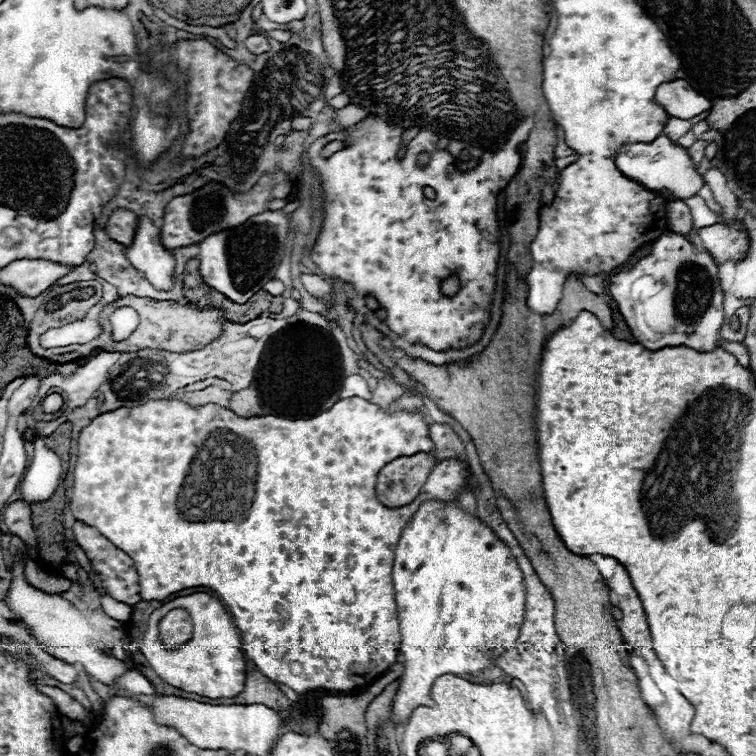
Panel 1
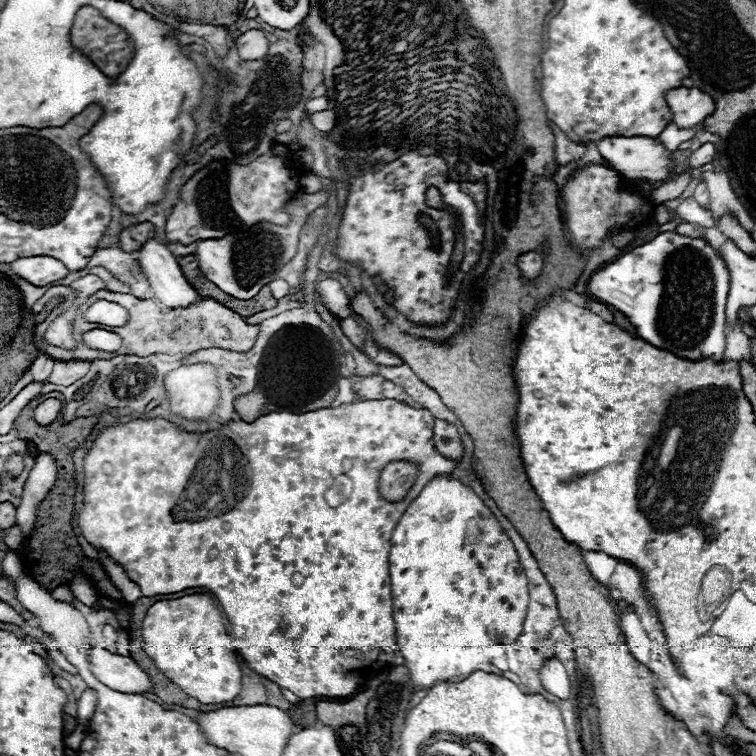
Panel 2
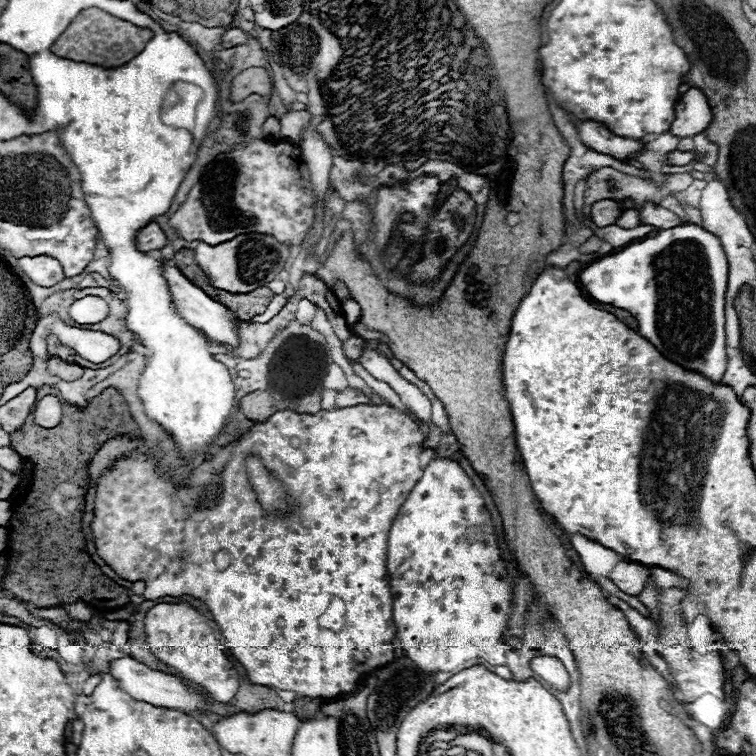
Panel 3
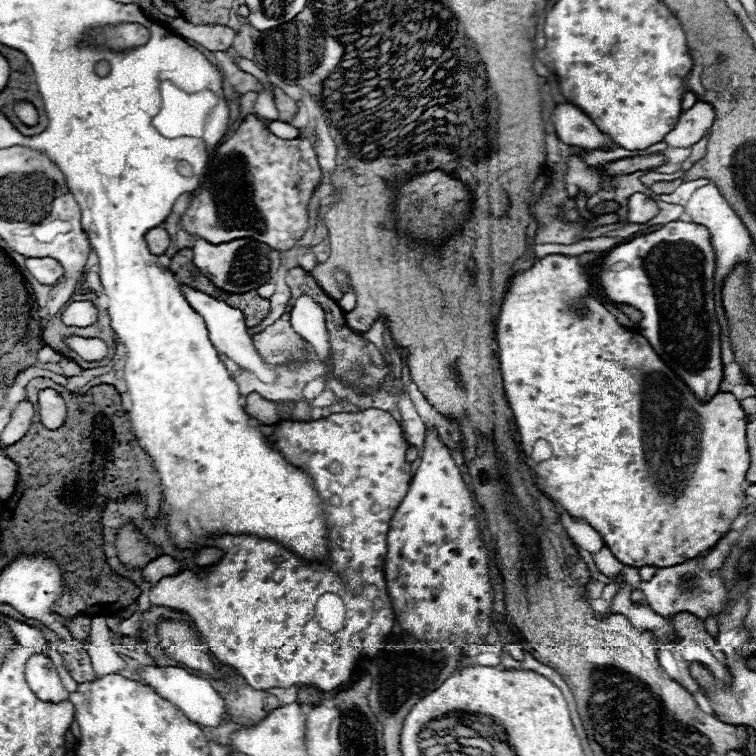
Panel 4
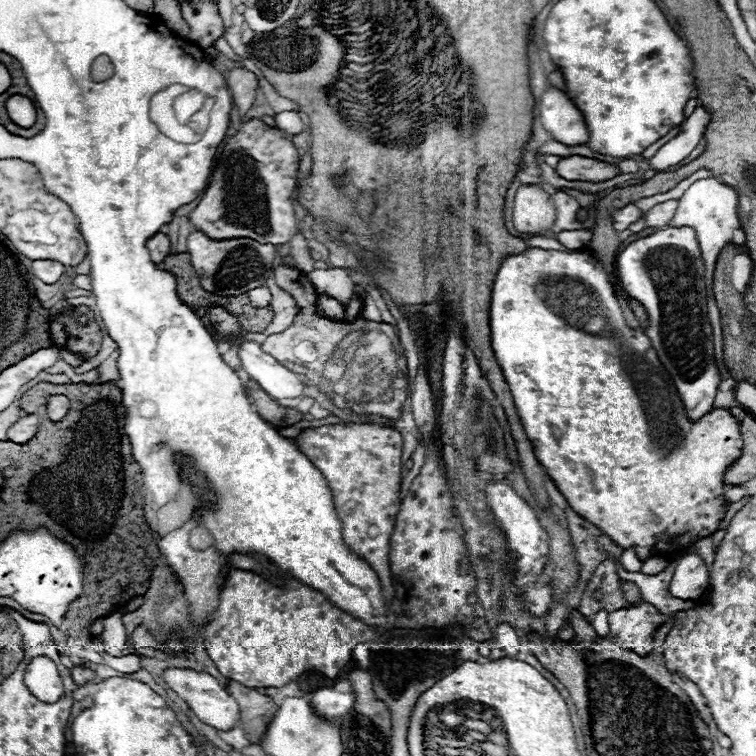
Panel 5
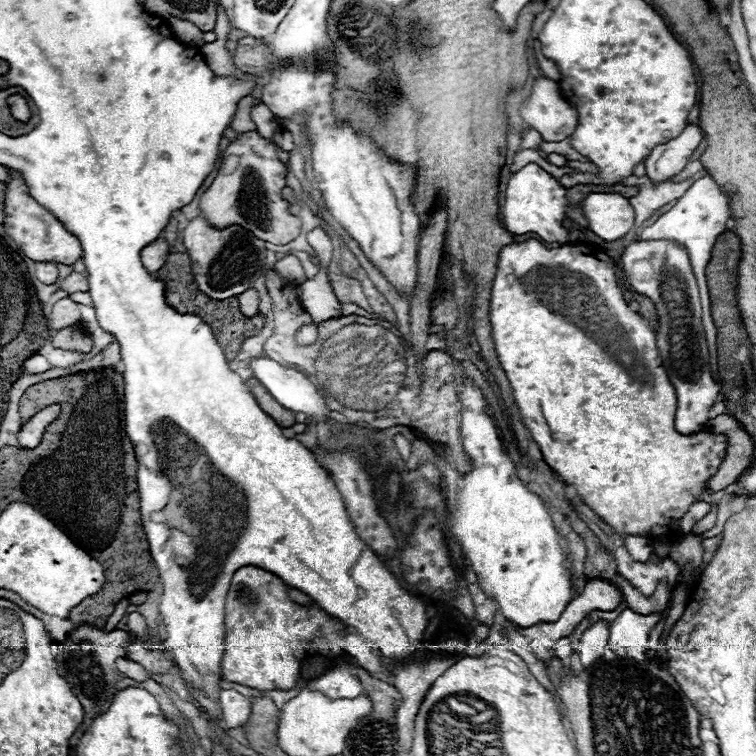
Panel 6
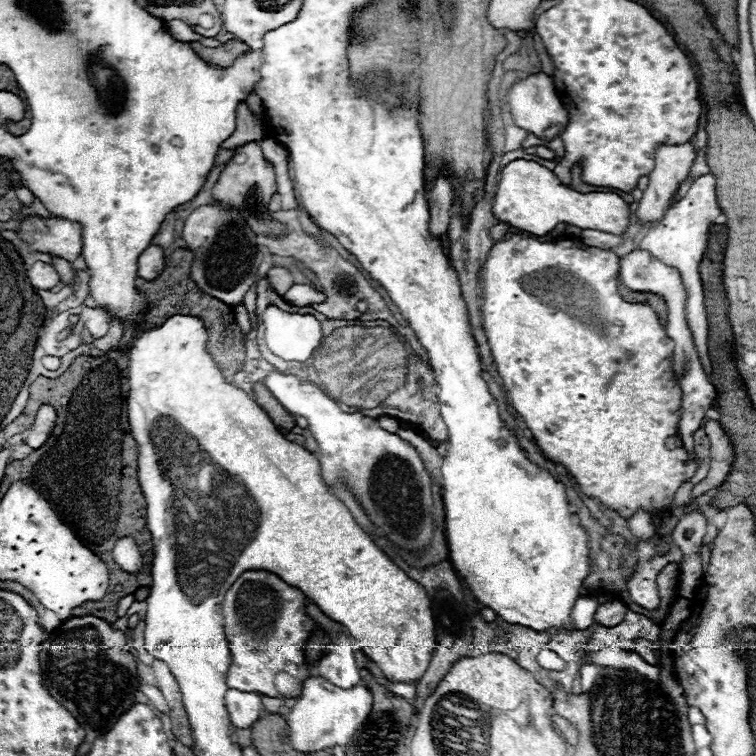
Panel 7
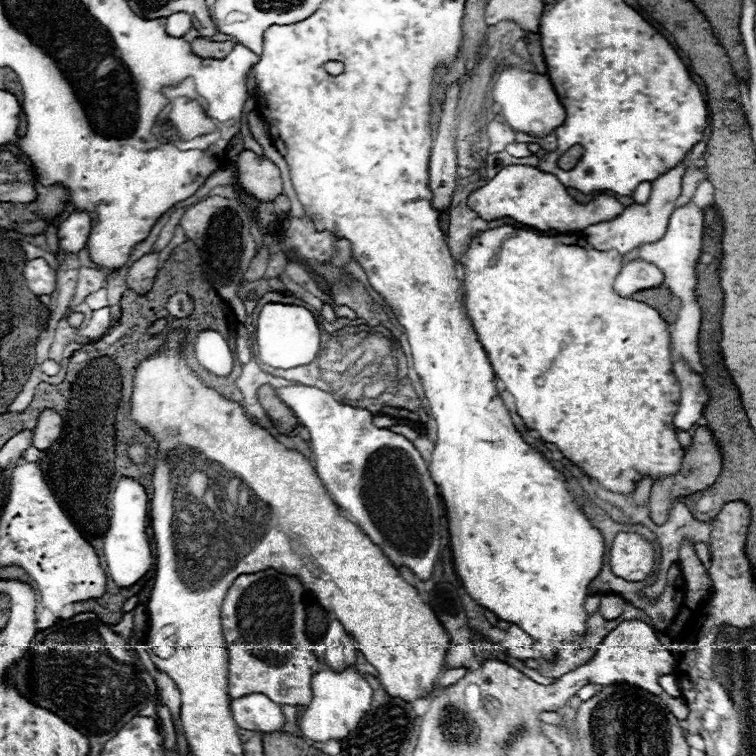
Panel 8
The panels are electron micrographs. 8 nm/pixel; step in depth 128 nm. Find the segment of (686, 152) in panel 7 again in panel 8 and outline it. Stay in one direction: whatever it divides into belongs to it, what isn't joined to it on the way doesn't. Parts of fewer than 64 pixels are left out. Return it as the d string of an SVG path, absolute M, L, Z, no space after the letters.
M684 160L678 162L674 168L666 170L664 174L660 174L654 182L652 182L652 192L650 192L650 198L646 204L632 204L628 206L616 220L612 222L602 222L602 224L594 224L594 226L588 226L582 230L586 242L600 250L600 252L606 252L606 250L618 250L620 254L626 254L642 244L648 244L648 242L654 242L654 240L660 240L666 232L666 226L668 226L668 220L676 208L676 198L680 196L680 188L682 188L682 176L686 172L686 164Z

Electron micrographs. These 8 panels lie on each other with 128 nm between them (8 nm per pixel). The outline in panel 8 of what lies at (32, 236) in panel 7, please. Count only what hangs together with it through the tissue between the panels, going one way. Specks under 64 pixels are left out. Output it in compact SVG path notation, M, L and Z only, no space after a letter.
M74 212L62 224L58 226L58 240L60 240L60 250L62 252L72 252L78 254L90 236L92 230L92 220L86 212Z

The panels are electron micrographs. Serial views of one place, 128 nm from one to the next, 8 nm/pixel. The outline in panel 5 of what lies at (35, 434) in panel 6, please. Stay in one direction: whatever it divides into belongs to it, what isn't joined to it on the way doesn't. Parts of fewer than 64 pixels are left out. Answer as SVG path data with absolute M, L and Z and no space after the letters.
M26 414L8 428L6 436L8 436L10 442L26 444L30 438L34 438L36 430L38 430L38 416L36 414Z

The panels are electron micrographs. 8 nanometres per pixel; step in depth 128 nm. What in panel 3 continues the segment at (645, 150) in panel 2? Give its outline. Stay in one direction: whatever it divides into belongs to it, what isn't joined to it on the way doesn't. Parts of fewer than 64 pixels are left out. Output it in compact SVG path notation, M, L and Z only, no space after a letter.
M592 120L578 122L576 130L578 130L580 140L588 148L592 148L594 152L600 152L600 154L614 156L616 160L630 160L632 154L638 154L644 148L642 140L630 140L630 138L616 136L604 124L598 124Z

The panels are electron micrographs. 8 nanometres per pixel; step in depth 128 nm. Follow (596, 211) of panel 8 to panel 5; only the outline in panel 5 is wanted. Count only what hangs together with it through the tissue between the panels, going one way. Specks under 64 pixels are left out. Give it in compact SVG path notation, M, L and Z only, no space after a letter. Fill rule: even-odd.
M522 186L518 188L516 200L514 200L514 226L520 232L544 232L550 230L550 224L554 222L554 206L550 204L550 196L542 192L538 186ZM628 204L628 206L612 212L612 220L614 220L614 230L616 232L626 230L630 224L634 224L640 218L642 218L642 210L638 206L634 206L634 204Z

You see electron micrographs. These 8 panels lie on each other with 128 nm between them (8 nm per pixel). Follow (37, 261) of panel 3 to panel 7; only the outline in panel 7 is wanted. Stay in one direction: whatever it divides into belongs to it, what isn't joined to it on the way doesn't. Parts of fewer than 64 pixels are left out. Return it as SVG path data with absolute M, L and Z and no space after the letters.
M36 262L28 272L28 280L36 290L50 290L60 282L58 272L54 270L52 264L44 264L44 262Z

